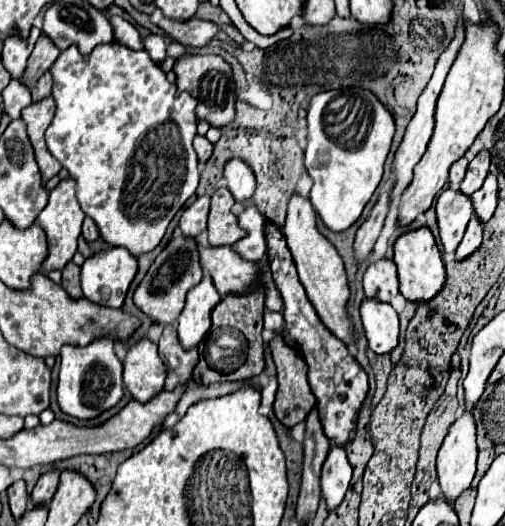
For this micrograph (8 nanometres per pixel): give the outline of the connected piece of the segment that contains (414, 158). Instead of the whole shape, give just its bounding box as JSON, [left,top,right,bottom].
[390,18,464,200]

